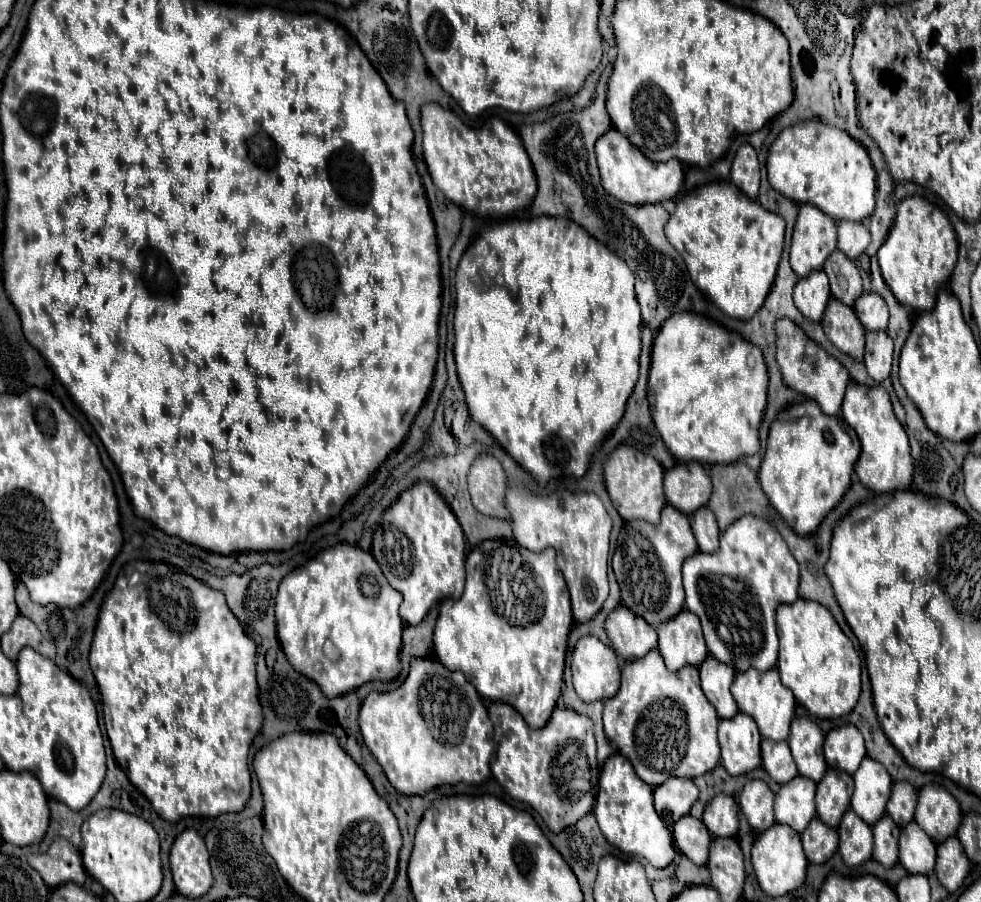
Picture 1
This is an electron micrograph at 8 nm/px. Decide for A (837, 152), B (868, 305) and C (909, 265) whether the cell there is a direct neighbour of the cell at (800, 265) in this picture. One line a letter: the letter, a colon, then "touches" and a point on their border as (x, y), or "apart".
A: touches (819, 209)
B: apart
C: apart

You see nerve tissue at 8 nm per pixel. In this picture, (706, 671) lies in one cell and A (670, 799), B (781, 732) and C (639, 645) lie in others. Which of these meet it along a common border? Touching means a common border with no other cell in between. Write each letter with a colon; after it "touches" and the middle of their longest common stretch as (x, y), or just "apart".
A: apart
B: touches (731, 692)
C: apart

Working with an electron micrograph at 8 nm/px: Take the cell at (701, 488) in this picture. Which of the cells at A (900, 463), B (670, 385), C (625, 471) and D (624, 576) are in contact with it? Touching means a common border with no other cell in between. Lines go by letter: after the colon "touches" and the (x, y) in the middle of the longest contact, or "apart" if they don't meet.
A: apart
B: touches (691, 461)
C: touches (662, 487)
D: touches (677, 508)

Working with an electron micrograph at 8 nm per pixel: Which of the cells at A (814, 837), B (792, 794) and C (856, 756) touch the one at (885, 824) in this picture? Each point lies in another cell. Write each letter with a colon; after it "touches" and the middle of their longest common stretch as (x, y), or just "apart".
A: apart
B: apart
C: apart

